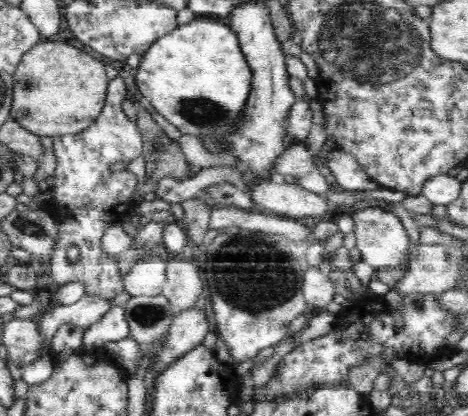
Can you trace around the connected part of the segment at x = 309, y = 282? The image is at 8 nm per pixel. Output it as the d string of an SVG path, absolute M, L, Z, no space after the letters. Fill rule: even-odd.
M310 266L304 272L302 294L310 308L325 309L337 293L329 276L324 276L317 266Z

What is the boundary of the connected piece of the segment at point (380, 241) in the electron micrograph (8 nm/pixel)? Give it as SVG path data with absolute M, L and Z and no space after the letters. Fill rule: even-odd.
M382 207L366 208L366 210L358 210L354 214L354 220L356 220L356 233L354 234L362 261L375 270L388 267L401 268L412 260L415 249L411 246L410 238L394 211L386 212L382 210Z

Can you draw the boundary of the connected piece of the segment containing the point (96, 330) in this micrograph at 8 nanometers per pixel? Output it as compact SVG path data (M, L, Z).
M112 305L98 322L94 322L92 326L85 329L82 350L101 349L106 343L124 343L129 334L130 330L125 319L125 308Z

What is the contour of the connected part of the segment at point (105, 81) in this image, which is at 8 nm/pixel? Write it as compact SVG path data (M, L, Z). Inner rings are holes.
M42 41L38 44L35 44L26 54L23 55L23 58L18 67L16 67L14 79L15 83L13 86L13 101L11 104L11 113L9 118L15 120L34 134L37 134L40 137L57 137L62 135L71 135L76 134L82 131L86 131L88 127L91 127L95 123L96 118L98 118L100 111L103 110L105 105L105 100L107 99L107 86L109 85L110 79L106 75L106 68L104 67L105 63L92 57L88 54L88 51L80 51L80 48L71 42L65 43L64 41Z

